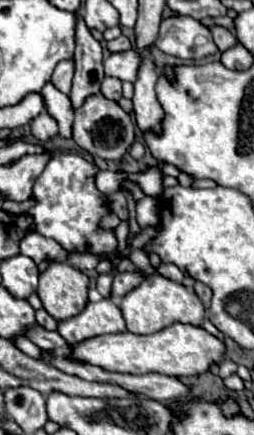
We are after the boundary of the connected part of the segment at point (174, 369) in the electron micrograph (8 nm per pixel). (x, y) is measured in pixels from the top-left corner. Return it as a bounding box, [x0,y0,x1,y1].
[68,324,224,376]

